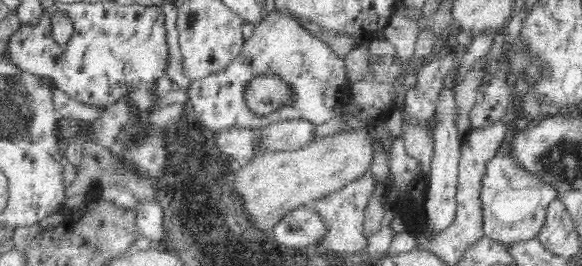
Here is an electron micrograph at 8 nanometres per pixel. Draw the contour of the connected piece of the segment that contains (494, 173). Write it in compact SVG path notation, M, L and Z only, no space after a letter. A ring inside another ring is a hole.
M501 147L487 163L487 172L483 179L482 200L484 218L484 236L495 239L506 247L515 243L537 239L545 226L549 203L559 194L553 187L515 167L515 163L503 155Z

